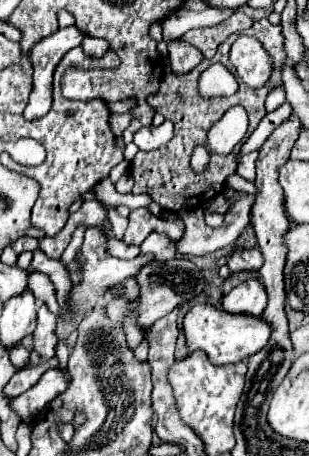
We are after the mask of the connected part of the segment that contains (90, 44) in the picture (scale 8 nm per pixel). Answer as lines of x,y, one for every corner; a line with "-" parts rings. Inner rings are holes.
84,36
84,42
82,42
82,48
90,54
90,56
102,56
108,52
108,44
100,38
90,38
90,36

